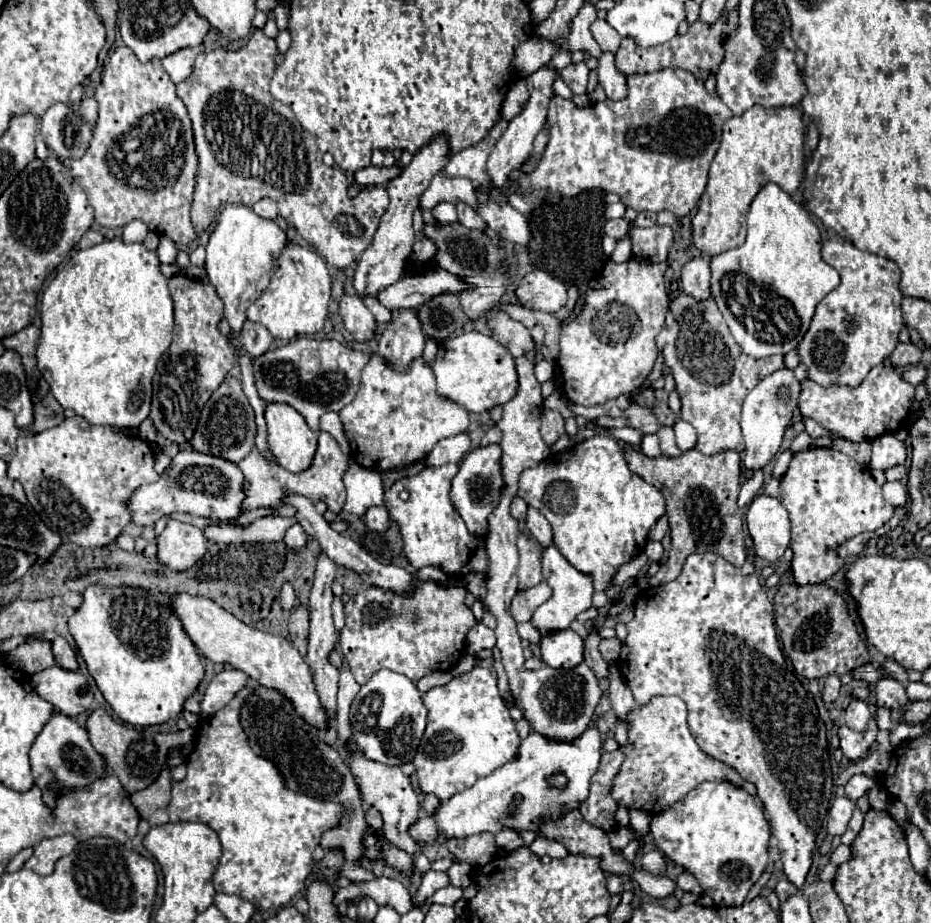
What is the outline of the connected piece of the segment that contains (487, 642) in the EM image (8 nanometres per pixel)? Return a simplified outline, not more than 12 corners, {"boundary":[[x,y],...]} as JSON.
{"boundary":[[477,623],[467,633],[467,653],[495,647],[495,633]]}

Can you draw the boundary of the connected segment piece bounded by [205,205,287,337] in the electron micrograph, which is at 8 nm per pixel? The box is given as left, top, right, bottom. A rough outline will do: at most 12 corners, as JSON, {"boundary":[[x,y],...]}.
{"boundary":[[225,205],[205,271],[231,337],[267,289],[287,235]]}

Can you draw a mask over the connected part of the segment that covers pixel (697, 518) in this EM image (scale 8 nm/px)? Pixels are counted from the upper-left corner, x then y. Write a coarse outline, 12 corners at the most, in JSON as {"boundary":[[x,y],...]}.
{"boundary":[[741,457],[647,459],[629,469],[663,491],[665,565],[637,587],[673,581],[691,553],[745,563]]}

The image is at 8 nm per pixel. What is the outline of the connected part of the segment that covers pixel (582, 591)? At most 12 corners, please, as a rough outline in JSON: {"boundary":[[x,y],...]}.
{"boundary":[[555,545],[543,551],[553,597],[533,613],[547,637],[569,629],[591,607],[593,577],[577,571]]}

